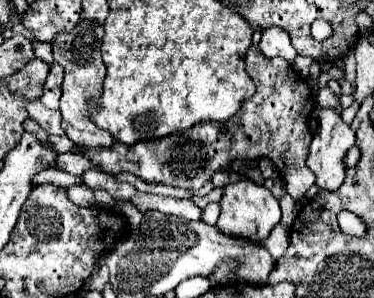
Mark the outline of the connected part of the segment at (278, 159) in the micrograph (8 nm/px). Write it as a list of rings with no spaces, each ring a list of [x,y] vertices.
[[[249,48],[245,66],[247,66],[245,68],[247,74],[255,82],[257,92],[253,94],[253,98],[243,102],[241,110],[233,118],[229,118],[225,122],[199,122],[197,126],[193,126],[185,132],[177,132],[177,134],[161,138],[161,140],[145,140],[145,142],[129,144],[129,146],[123,142],[113,142],[113,146],[109,146],[109,148],[75,146],[73,152],[87,156],[103,172],[109,172],[109,174],[131,172],[131,174],[143,178],[145,182],[161,182],[161,184],[169,184],[169,186],[177,186],[177,188],[185,188],[185,190],[201,188],[205,182],[211,180],[213,172],[227,168],[229,162],[233,162],[233,160],[257,160],[261,156],[267,156],[273,160],[273,164],[281,172],[281,176],[287,184],[287,194],[291,194],[293,200],[299,200],[315,182],[315,174],[311,174],[311,170],[307,166],[307,150],[311,144],[311,134],[309,134],[307,122],[309,122],[309,114],[315,106],[311,88],[293,70],[293,66],[289,62],[285,62],[283,58],[267,58],[267,56],[263,56],[263,52],[259,48]]]

